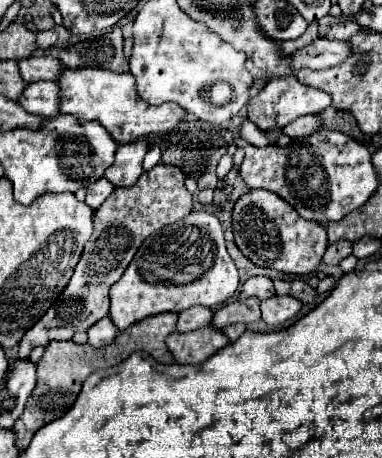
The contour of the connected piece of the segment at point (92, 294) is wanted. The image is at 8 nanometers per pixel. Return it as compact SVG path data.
M157 164L151 172L143 172L135 186L115 188L113 190L113 194L95 210L93 234L91 234L91 238L87 240L87 244L83 248L83 254L81 254L79 262L75 266L75 272L73 272L69 284L65 286L61 296L55 300L55 304L43 314L43 318L19 342L19 358L21 360L29 358L31 348L35 348L39 344L47 346L49 340L71 340L75 332L87 332L95 322L99 322L101 318L105 318L109 314L109 288L123 276L125 268L133 260L133 256L139 250L141 242L147 236L151 236L153 232L157 232L159 228L163 228L165 224L181 220L183 216L187 216L191 212L191 194L187 192L183 180L185 180L185 174L177 166Z

